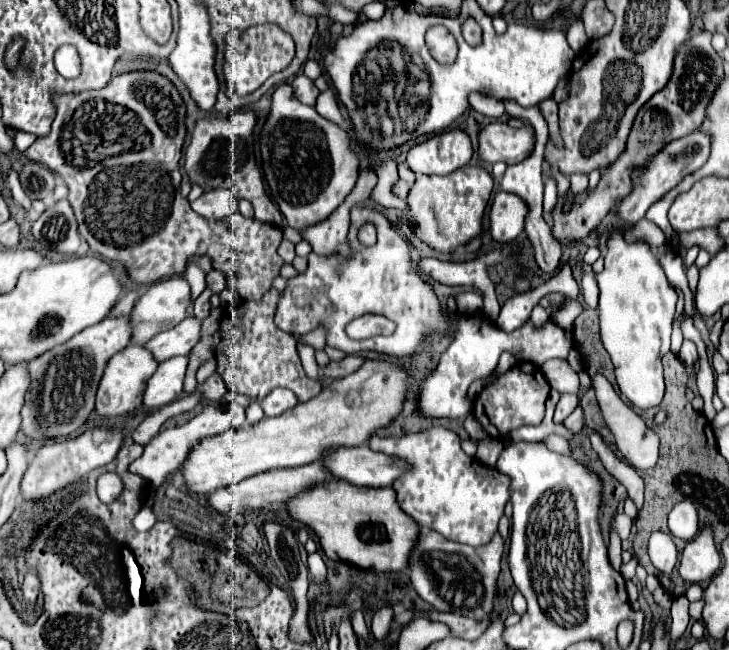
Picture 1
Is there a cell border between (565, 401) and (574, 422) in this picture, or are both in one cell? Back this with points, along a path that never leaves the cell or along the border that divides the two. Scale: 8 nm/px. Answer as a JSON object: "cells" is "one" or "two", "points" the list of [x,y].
{"cells":"two","points":[[563,424],[566,418],[571,413],[573,413],[573,411],[579,405]]}

